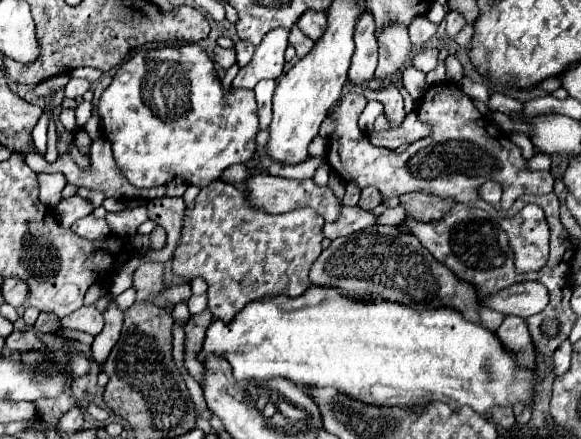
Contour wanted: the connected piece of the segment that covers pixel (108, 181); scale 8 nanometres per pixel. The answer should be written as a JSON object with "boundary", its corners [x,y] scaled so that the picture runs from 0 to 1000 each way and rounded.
{"boundary":[[[165,317],[165,321],[158,326],[158,376],[155,376],[151,390],[138,385],[138,380],[124,367],[120,353],[107,353],[96,371],[84,371],[74,355],[53,344],[50,351],[43,353],[43,371],[62,396],[96,394],[96,390],[103,390],[103,394],[114,399],[117,417],[127,417],[127,421],[134,421],[134,426],[151,426],[151,431],[162,431],[162,435],[176,435],[182,449],[196,449],[196,453],[213,453],[213,458],[217,458],[217,453],[224,453],[224,449],[241,449],[241,453],[255,458],[255,453],[279,449],[279,444],[286,440],[286,426],[262,426],[262,431],[234,431],[234,426],[227,426],[227,421],[217,412],[217,403],[210,399],[207,380],[200,376],[200,367],[196,367],[196,358],[193,358],[189,321],[182,321],[182,317]]]}

